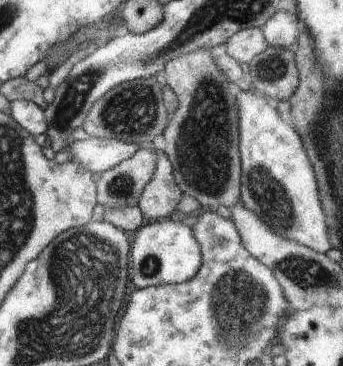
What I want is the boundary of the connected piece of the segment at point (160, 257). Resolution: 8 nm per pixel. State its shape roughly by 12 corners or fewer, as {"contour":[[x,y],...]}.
{"contour":[[144,224],[129,248],[135,289],[188,282],[203,264],[191,226]]}

